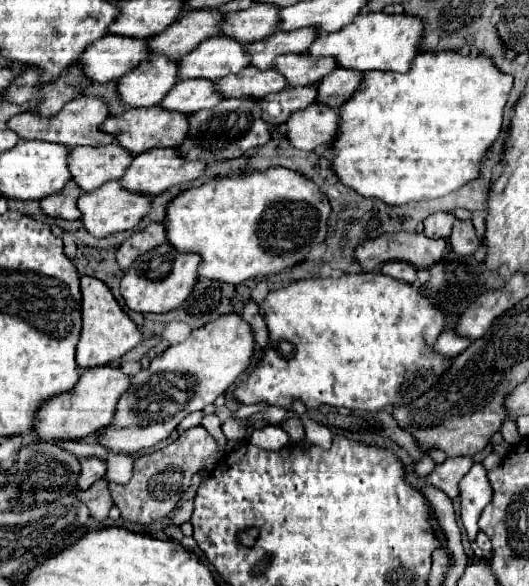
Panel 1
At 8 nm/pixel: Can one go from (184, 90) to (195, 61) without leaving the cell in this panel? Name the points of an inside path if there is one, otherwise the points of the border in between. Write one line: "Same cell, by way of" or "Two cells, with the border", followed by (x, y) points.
Two cells, with the border (180, 80), (190, 78), (203, 78), (212, 79), (212, 82), (215, 82)

